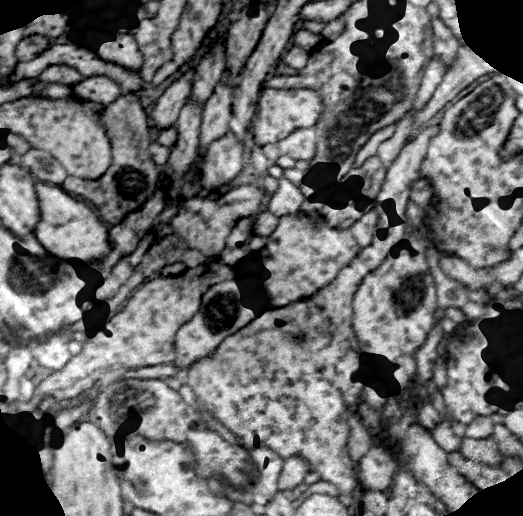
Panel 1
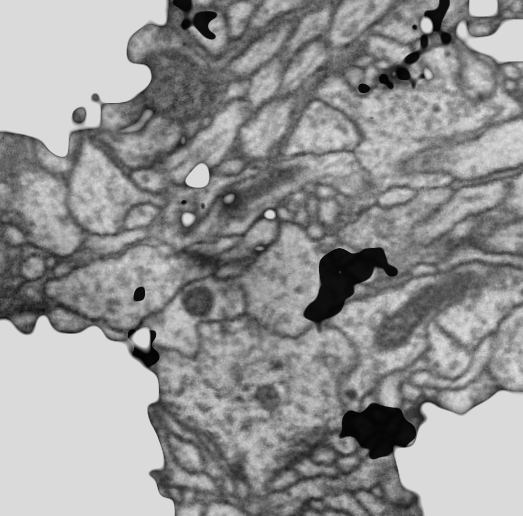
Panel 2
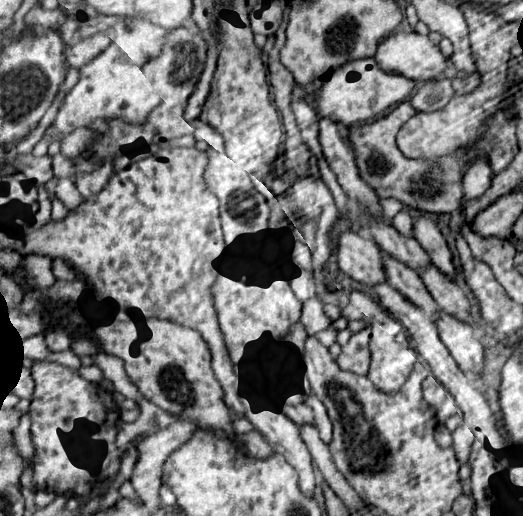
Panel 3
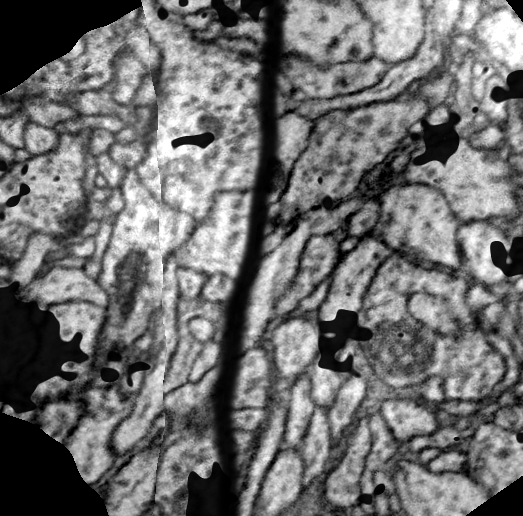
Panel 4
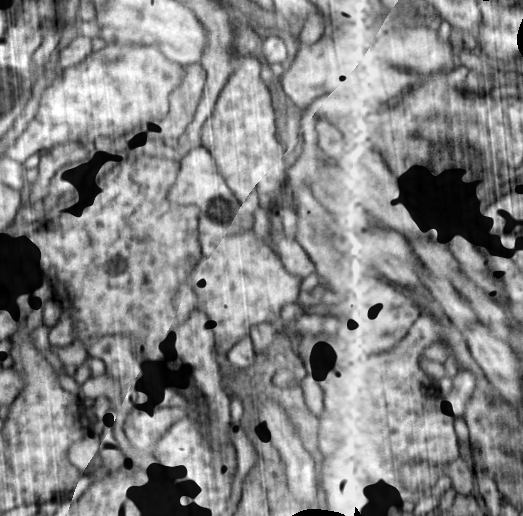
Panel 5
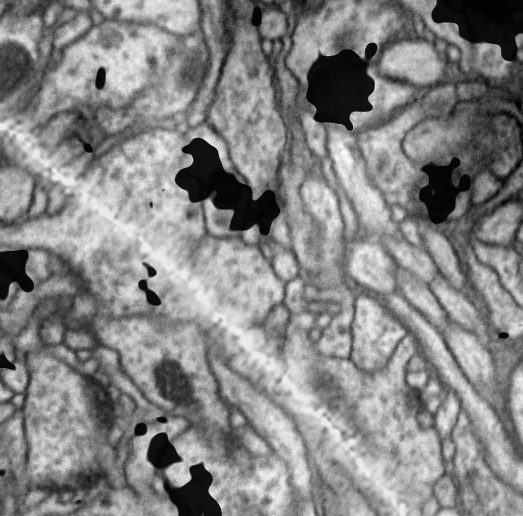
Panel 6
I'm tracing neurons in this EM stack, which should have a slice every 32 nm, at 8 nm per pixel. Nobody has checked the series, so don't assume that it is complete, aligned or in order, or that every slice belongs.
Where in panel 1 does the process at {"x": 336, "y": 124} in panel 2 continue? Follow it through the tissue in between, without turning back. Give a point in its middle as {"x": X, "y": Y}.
{"x": 280, "y": 111}

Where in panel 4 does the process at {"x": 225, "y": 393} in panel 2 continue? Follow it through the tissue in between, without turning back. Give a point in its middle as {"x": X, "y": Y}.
{"x": 218, "y": 123}

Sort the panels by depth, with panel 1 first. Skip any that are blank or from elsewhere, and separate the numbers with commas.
1, 3, 6, 4, 5, 2

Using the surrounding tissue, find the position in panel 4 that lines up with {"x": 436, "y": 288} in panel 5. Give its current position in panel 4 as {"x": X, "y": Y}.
{"x": 299, "y": 404}

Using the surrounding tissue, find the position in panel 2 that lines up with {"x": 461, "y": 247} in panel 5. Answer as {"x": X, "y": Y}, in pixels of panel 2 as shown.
{"x": 245, "y": 67}

